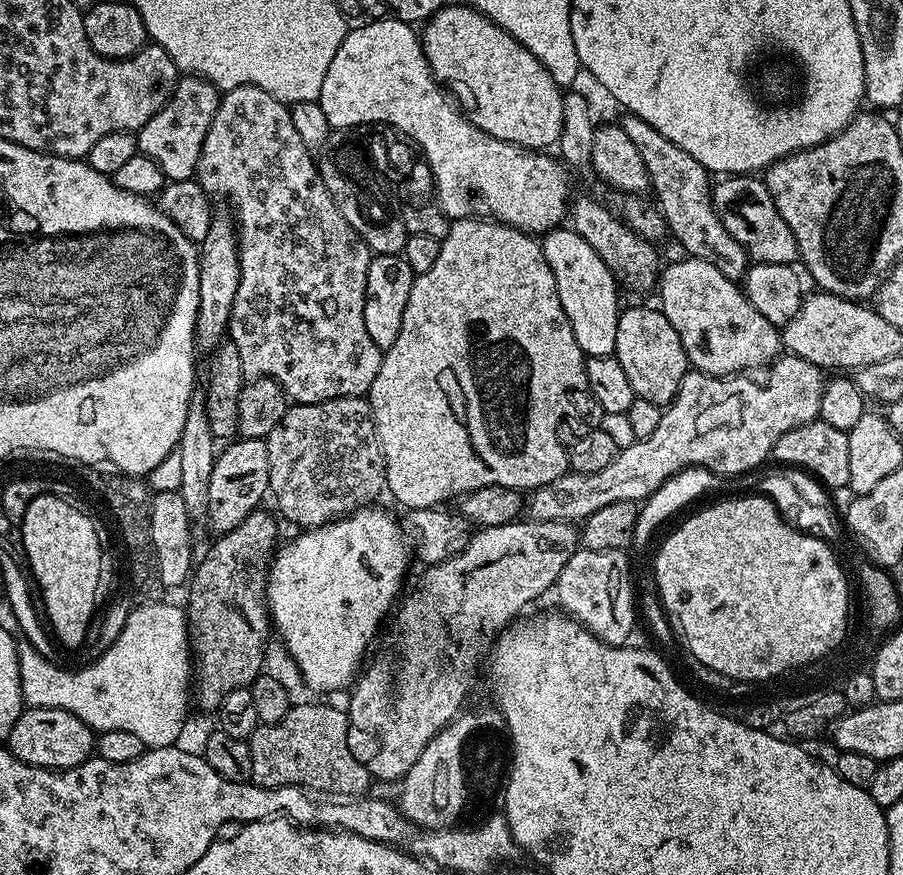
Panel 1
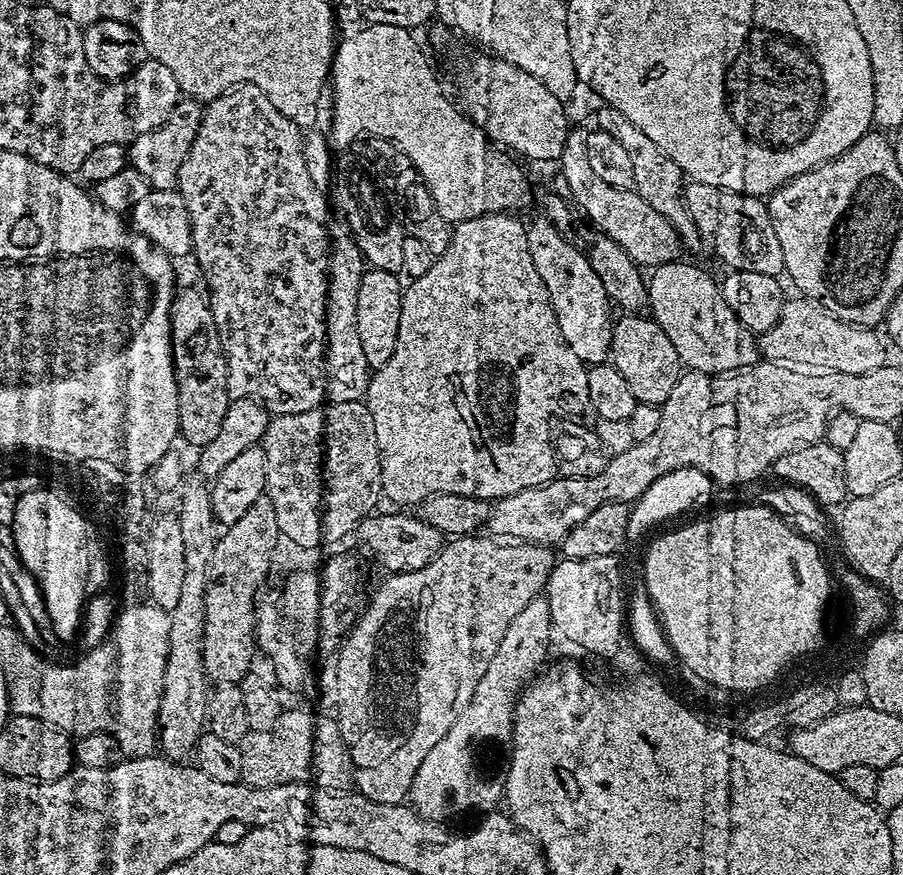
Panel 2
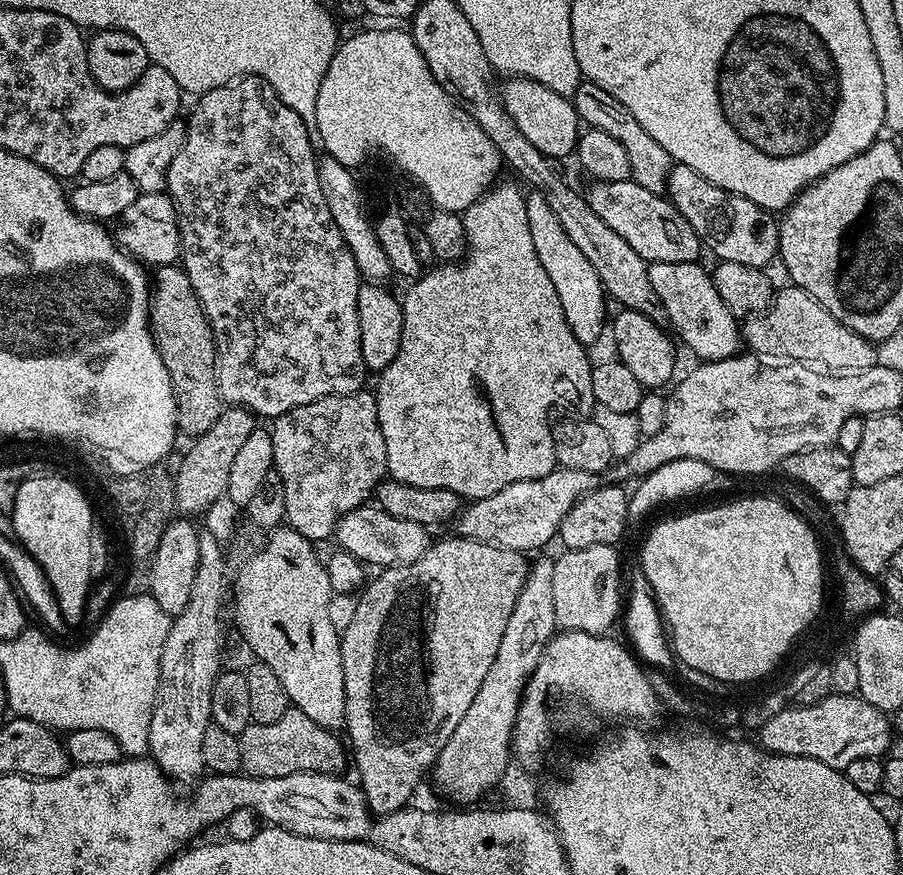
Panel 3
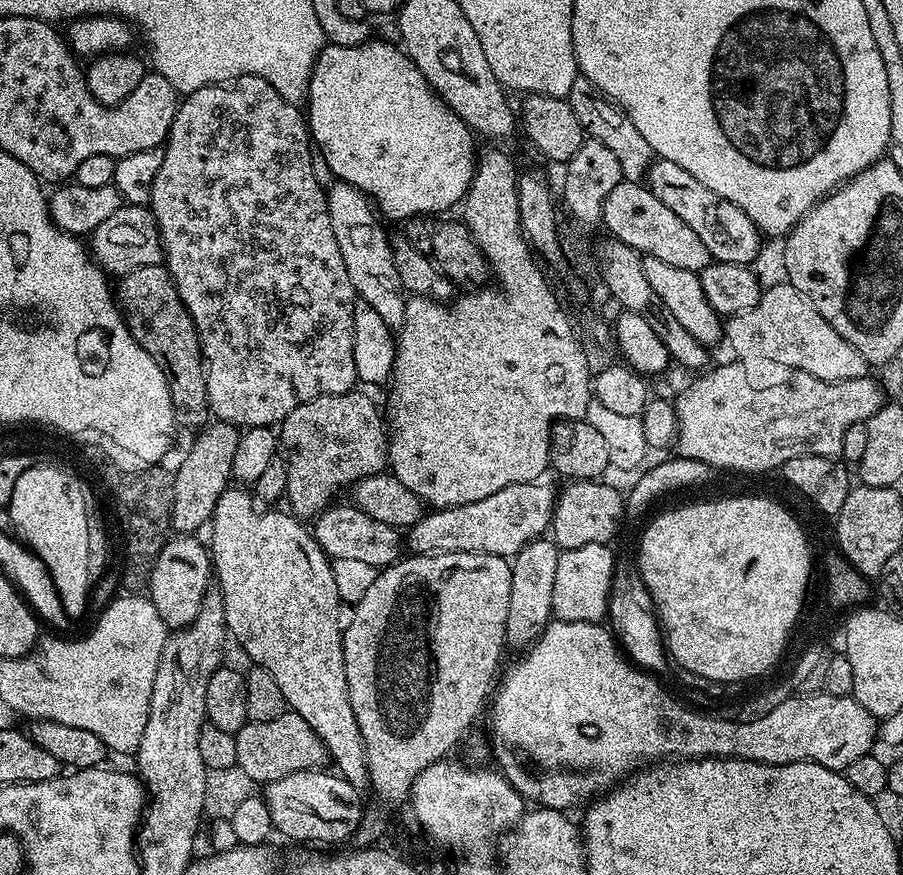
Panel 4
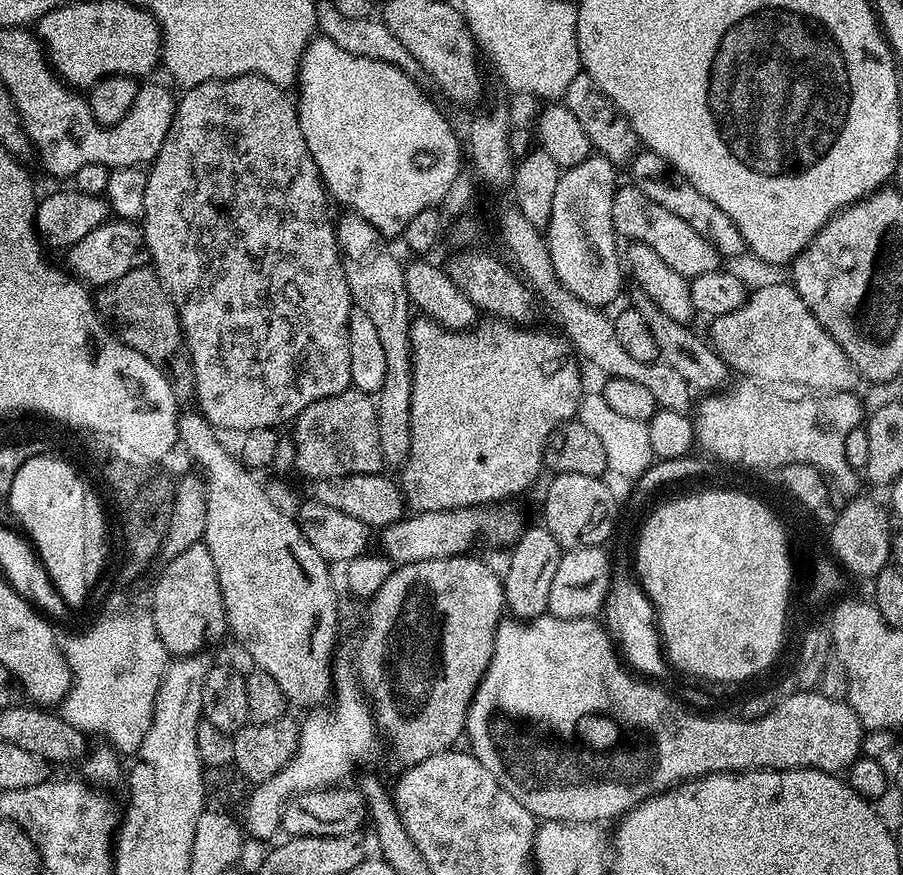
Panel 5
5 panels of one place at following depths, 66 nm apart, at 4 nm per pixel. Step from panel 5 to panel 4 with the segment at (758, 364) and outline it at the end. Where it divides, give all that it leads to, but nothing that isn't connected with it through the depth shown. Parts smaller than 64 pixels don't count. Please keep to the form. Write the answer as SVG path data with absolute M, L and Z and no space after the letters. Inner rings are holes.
M781 282L773 288L765 287L760 293L758 306L740 312L737 316L727 317L722 328L722 336L733 348L737 357L745 360L766 358L770 362L782 362L782 366L790 366L798 370L806 370L806 374L814 374L814 378L823 380L853 380L859 376L867 376L870 366L818 314L818 310L807 300L793 284Z

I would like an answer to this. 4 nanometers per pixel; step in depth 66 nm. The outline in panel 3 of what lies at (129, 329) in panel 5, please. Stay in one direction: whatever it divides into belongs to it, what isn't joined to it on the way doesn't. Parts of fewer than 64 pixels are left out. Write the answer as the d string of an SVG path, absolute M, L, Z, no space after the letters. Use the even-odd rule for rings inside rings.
M161 264L155 269L156 289L150 292L150 327L156 349L160 352L170 374L172 393L176 399L174 424L195 438L206 434L222 411L220 387L216 381L216 339L204 313L204 307L190 286L190 278L183 267L176 264Z

